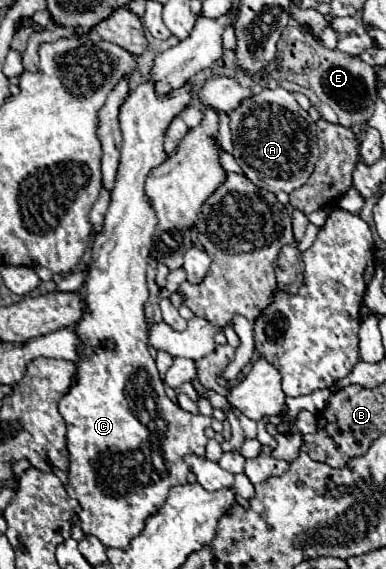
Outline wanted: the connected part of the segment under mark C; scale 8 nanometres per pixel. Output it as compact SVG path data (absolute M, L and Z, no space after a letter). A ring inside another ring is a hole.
M146 81L142 85L138 85L126 99L126 103L122 105L120 109L120 117L118 117L118 123L120 123L120 131L122 131L122 153L120 153L120 165L118 165L118 175L116 175L116 183L114 183L114 189L112 189L112 201L110 201L110 207L106 211L106 217L104 217L104 225L102 225L102 231L98 231L94 235L94 243L92 243L92 259L90 259L90 265L86 267L86 281L84 281L84 289L82 289L82 301L84 301L84 313L80 317L80 321L74 325L74 331L76 335L80 337L80 343L78 343L78 353L80 353L80 359L74 363L76 365L76 373L74 373L74 381L70 385L70 389L62 395L62 399L58 401L58 411L60 415L64 417L66 421L66 449L68 449L68 483L64 483L64 489L66 493L78 501L80 505L80 511L72 517L72 523L76 527L80 527L86 535L94 535L98 537L106 547L126 547L126 543L130 543L130 539L134 535L138 535L144 527L144 521L146 517L150 517L152 513L158 511L158 507L162 505L162 501L168 497L170 489L176 487L176 485L186 485L186 477L188 477L188 465L184 463L184 455L188 453L196 453L196 455L204 455L204 447L206 447L206 441L208 437L204 435L204 429L212 423L212 417L204 417L204 415L192 415L192 413L186 413L182 411L174 401L170 401L170 397L166 395L164 391L164 385L160 383L160 375L158 375L158 369L156 369L156 363L154 359L150 357L148 353L148 337L146 337L146 319L144 319L144 305L148 301L148 287L146 287L146 263L148 263L148 255L150 255L150 245L152 245L152 235L154 235L154 227L156 227L156 219L154 219L154 211L150 211L150 205L146 203L146 195L142 191L142 183L146 179L146 175L156 167L160 165L164 159L166 159L166 151L162 147L164 143L164 133L166 133L166 127L170 125L170 121L184 109L184 105L190 101L190 91L192 91L192 85L190 83L184 83L180 89L172 91L170 95L156 95L154 93L154 87ZM106 341L112 341L114 349L108 349L104 347Z

